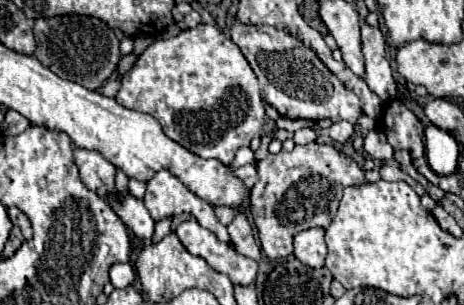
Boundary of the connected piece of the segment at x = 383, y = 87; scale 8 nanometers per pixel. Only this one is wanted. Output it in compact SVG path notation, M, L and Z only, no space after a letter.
M362 22L362 54L366 62L364 80L368 88L382 100L390 102L396 98L396 84L392 68L386 60L386 40L378 26Z

